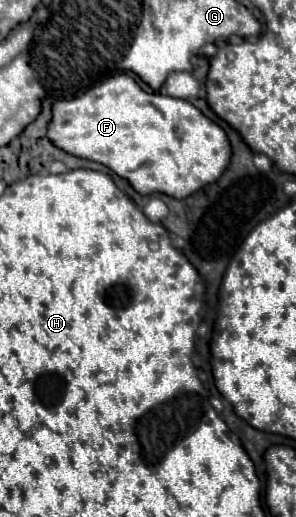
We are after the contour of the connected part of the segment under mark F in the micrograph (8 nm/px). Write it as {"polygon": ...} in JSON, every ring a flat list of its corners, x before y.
{"polygon":[[118,73,102,81,100,85,94,85,80,97,54,101,46,135,58,149,74,157,106,165,142,195,164,193,168,197,184,199,200,187,214,183,230,163,230,143,220,125,204,117,192,103,184,99,144,93,138,83,124,73]]}

